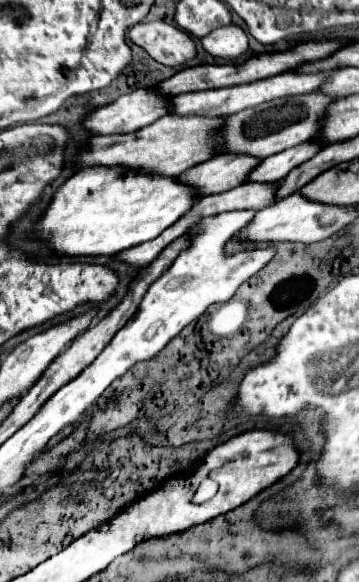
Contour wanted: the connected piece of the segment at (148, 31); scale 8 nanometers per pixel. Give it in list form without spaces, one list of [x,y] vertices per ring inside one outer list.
[[[165,21],[137,23],[129,29],[129,39],[141,45],[155,61],[167,67],[185,65],[197,55],[193,37],[189,37],[187,31],[181,31]]]

